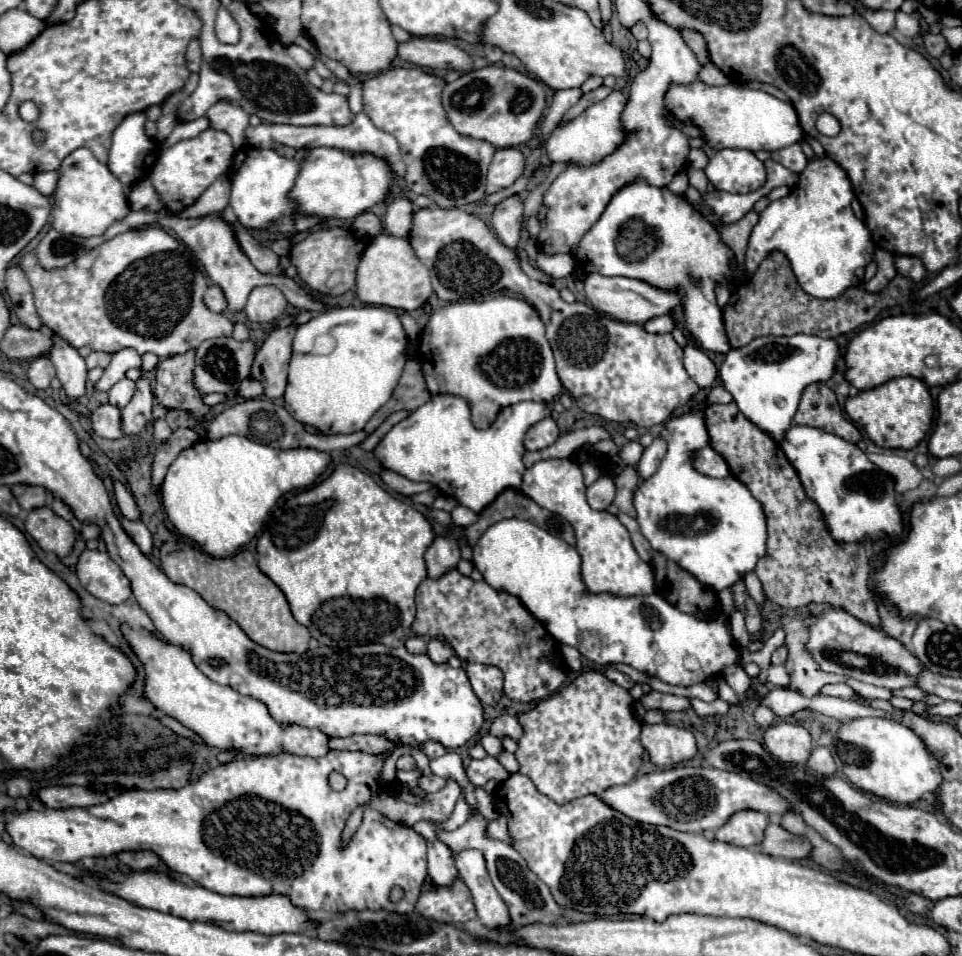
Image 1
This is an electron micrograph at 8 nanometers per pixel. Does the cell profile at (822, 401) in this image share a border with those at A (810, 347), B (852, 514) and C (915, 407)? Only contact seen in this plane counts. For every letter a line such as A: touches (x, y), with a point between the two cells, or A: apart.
A: touches (801, 397)
B: touches (826, 431)
C: touches (849, 419)

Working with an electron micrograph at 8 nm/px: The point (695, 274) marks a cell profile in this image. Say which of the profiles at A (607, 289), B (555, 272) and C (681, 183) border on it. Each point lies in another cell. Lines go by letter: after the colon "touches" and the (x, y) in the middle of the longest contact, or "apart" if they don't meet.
A: touches (641, 280)
B: touches (576, 260)
C: touches (674, 192)

